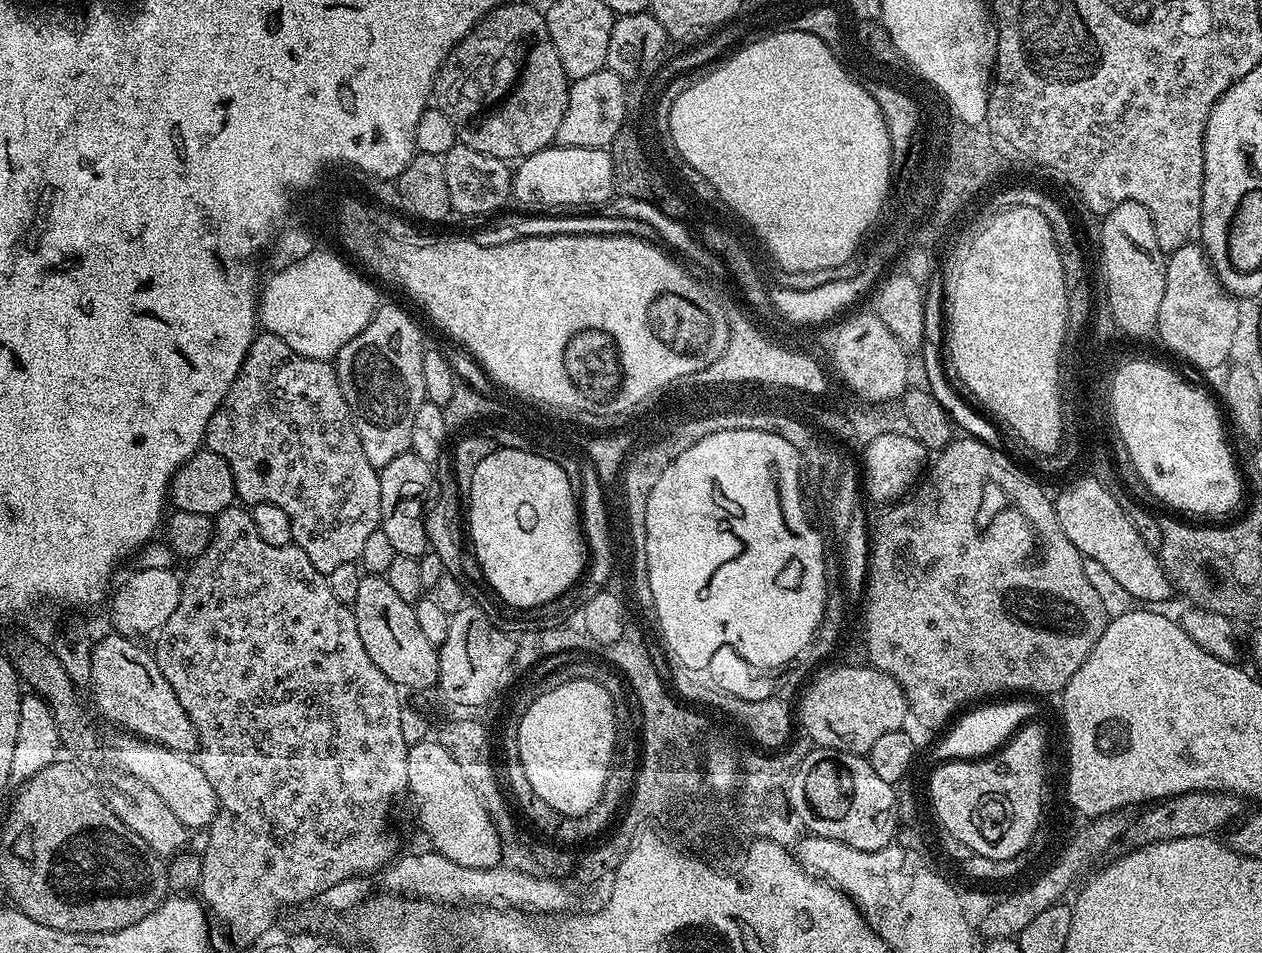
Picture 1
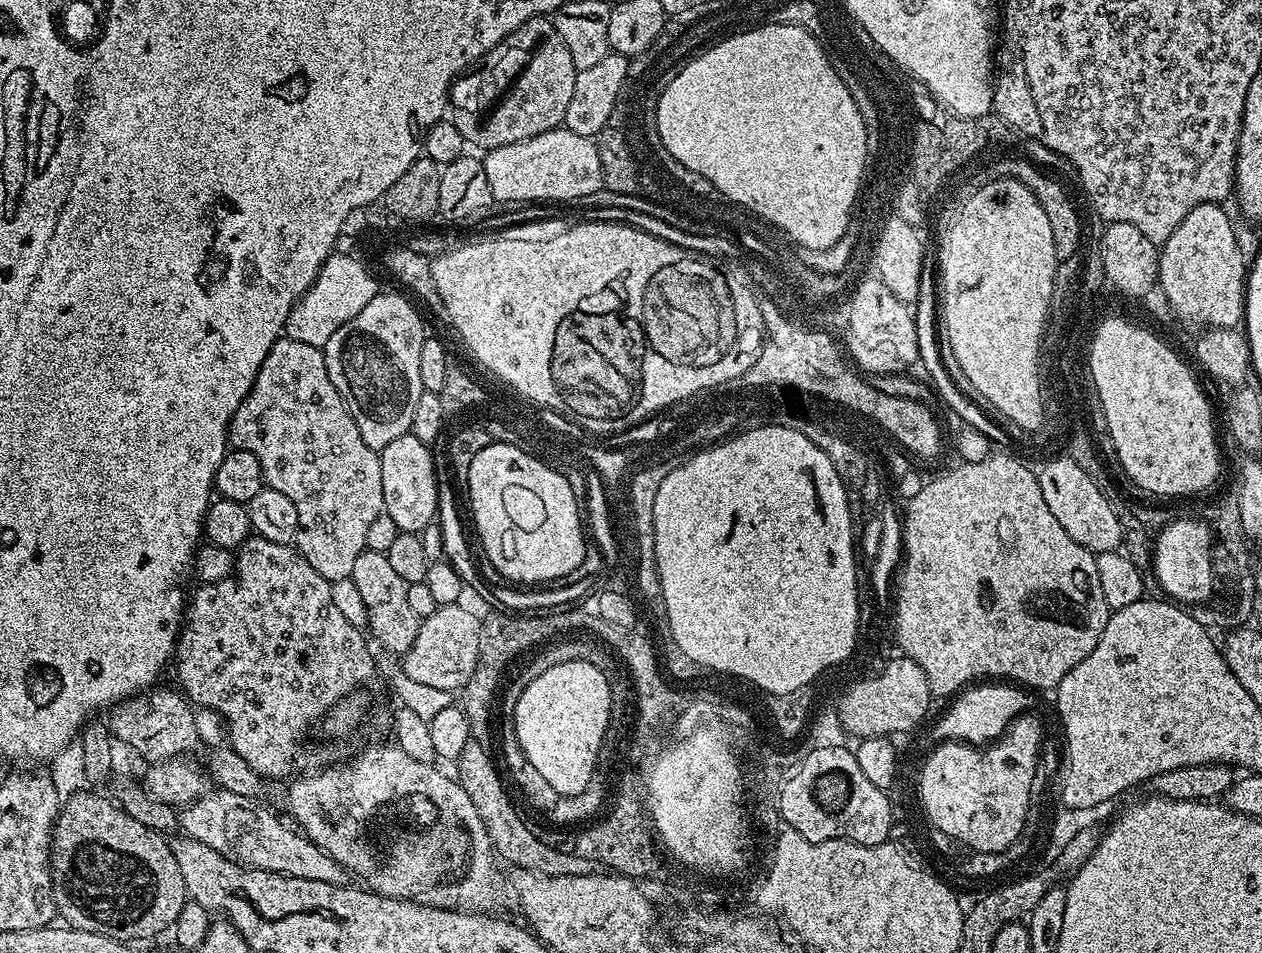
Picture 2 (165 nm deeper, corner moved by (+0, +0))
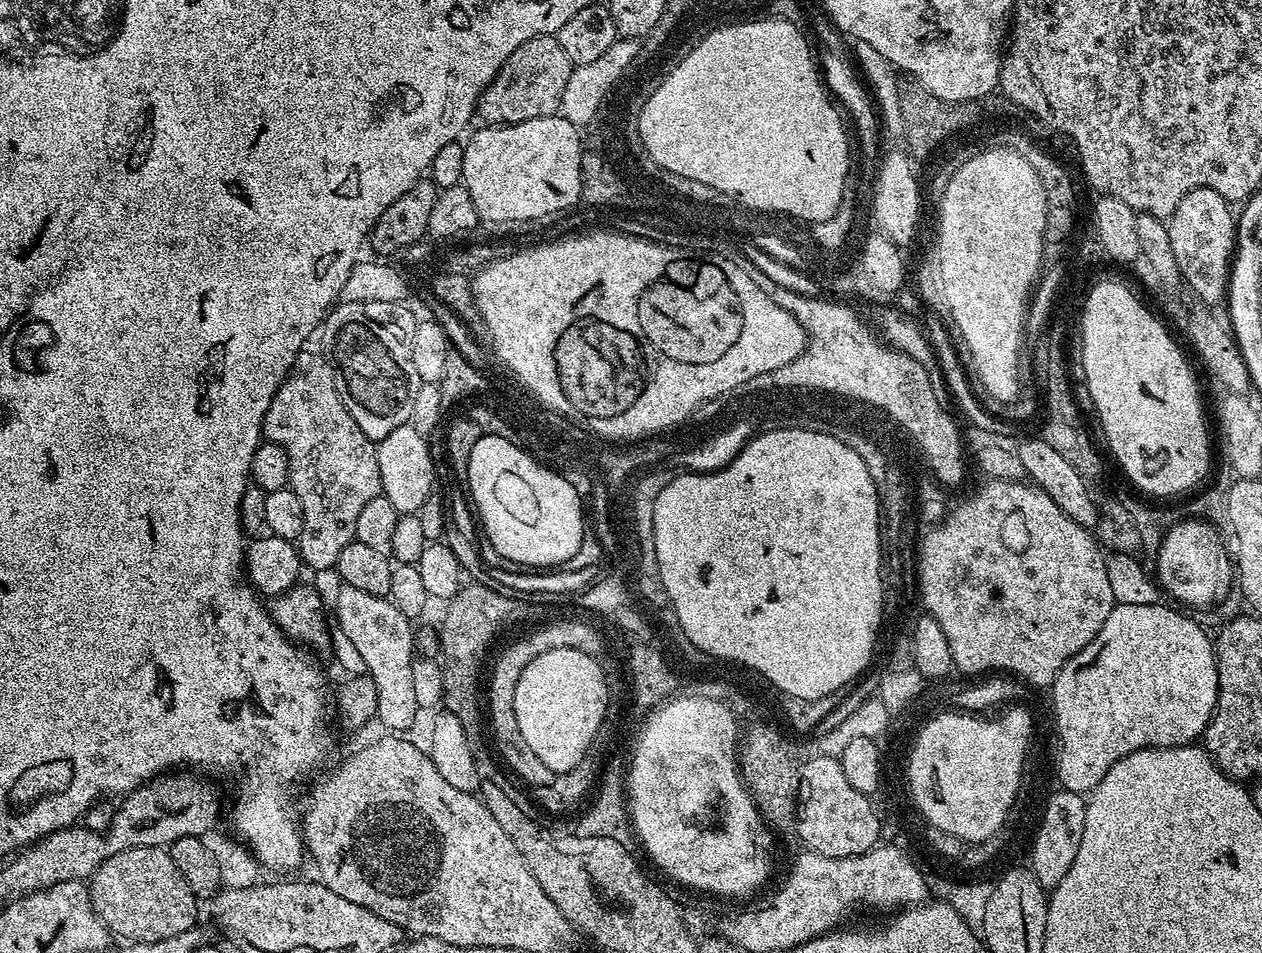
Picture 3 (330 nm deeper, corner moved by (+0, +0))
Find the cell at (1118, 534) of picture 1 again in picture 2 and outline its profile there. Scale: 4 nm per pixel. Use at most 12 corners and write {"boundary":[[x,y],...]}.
{"boundary":[[1075,461],[1039,469],[1062,530],[1115,552],[1124,527],[1101,485]]}

